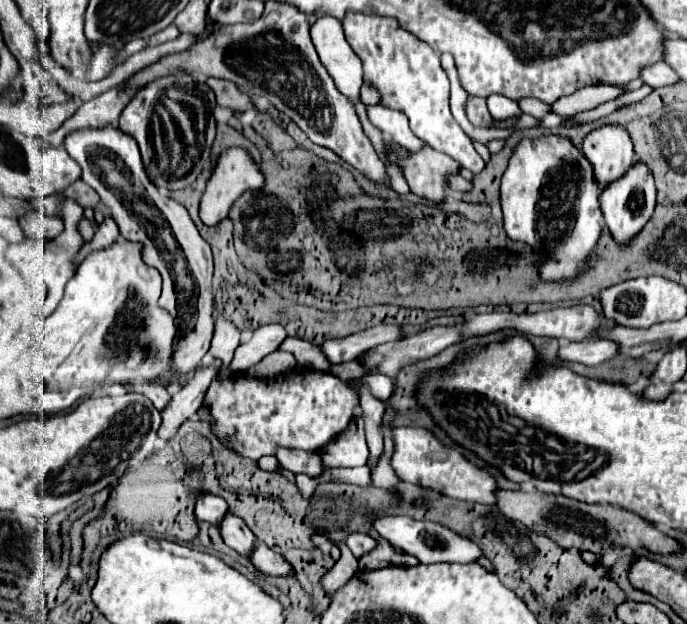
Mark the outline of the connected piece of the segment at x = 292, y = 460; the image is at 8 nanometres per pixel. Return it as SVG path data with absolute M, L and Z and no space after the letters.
M277 448L275 458L279 460L281 468L293 472L293 474L309 474L309 476L319 476L325 468L321 466L321 458L317 452L303 452L303 450L293 450L293 448Z

